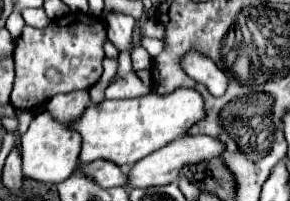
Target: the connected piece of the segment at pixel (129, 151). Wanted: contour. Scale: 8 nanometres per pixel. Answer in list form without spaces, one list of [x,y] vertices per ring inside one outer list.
[[[179,87],[167,95],[151,91],[135,99],[115,99],[91,105],[83,117],[71,123],[83,137],[81,163],[91,163],[95,159],[107,159],[117,165],[137,163],[149,153],[159,151],[167,143],[183,137],[195,123],[205,119],[205,101],[201,93],[189,87]]]

